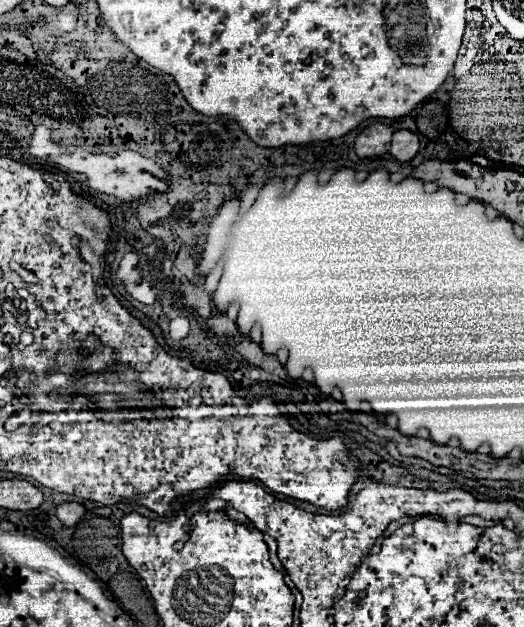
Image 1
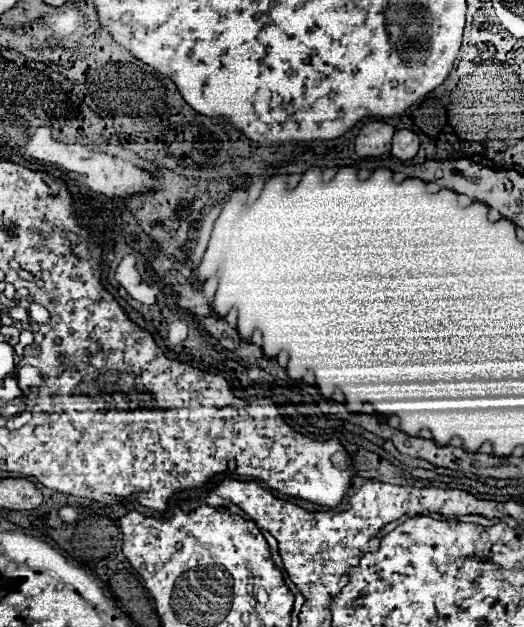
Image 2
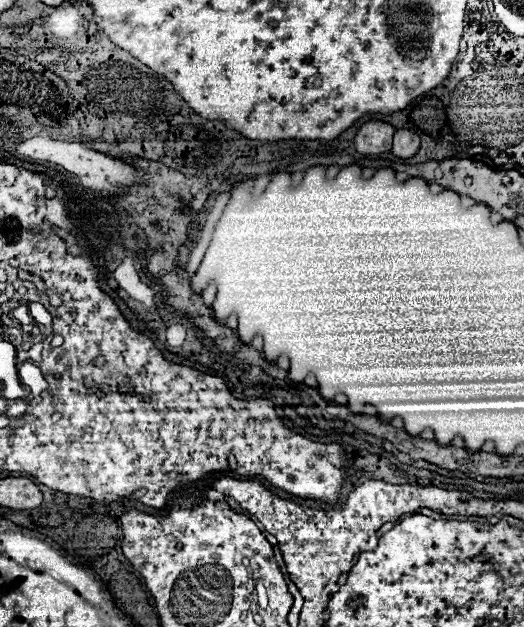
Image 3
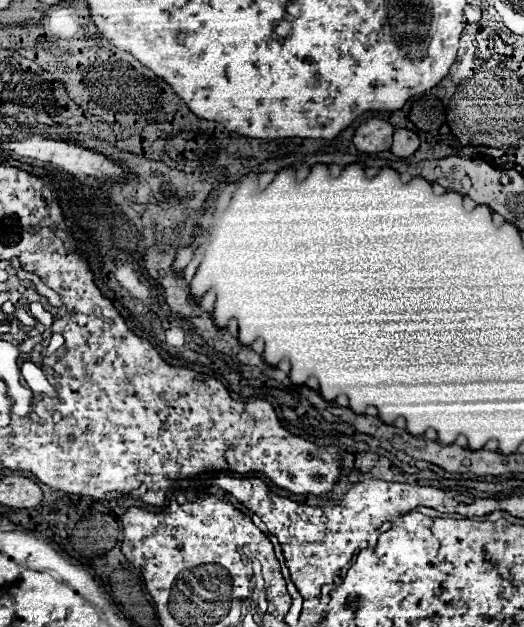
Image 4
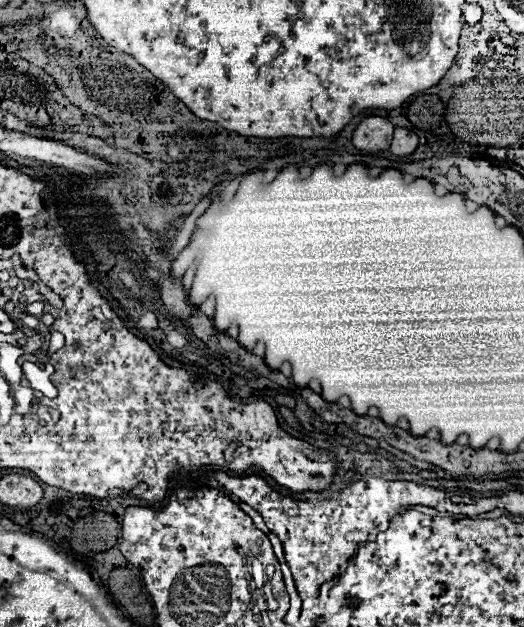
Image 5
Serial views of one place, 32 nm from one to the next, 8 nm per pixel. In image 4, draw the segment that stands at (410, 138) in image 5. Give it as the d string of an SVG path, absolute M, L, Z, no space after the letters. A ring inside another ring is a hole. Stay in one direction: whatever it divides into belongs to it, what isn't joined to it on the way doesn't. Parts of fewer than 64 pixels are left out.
M400 128L394 132L394 144L392 144L392 154L400 156L400 158L408 158L412 156L420 146L420 138L418 134L414 134L412 130Z

